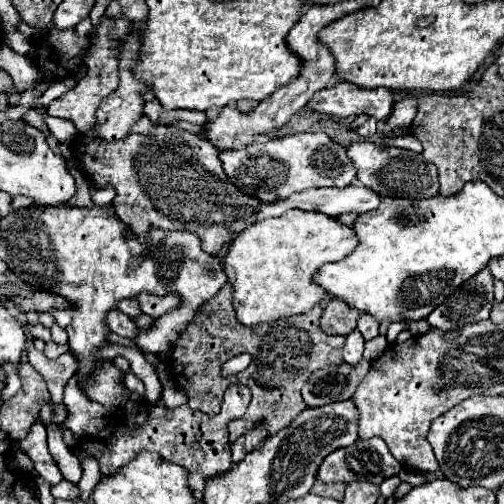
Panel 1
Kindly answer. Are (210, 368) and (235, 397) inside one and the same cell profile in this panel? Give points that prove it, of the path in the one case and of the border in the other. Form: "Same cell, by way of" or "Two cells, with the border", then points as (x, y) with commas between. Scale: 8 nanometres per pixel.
Two cells, with the border (220, 410), (226, 390), (231, 385), (241, 384), (250, 389), (252, 397), (248, 411), (243, 416), (240, 416)

